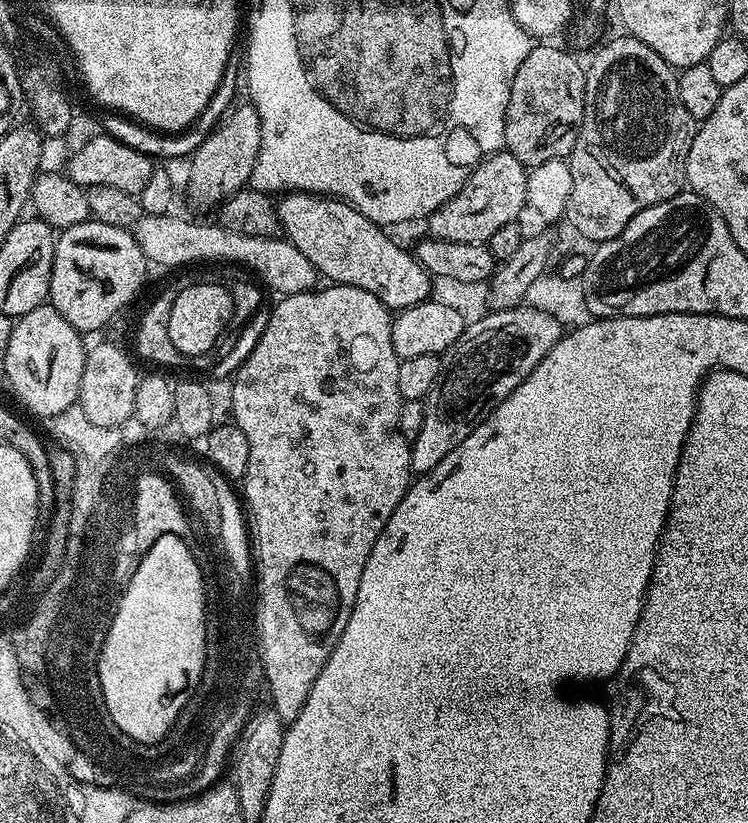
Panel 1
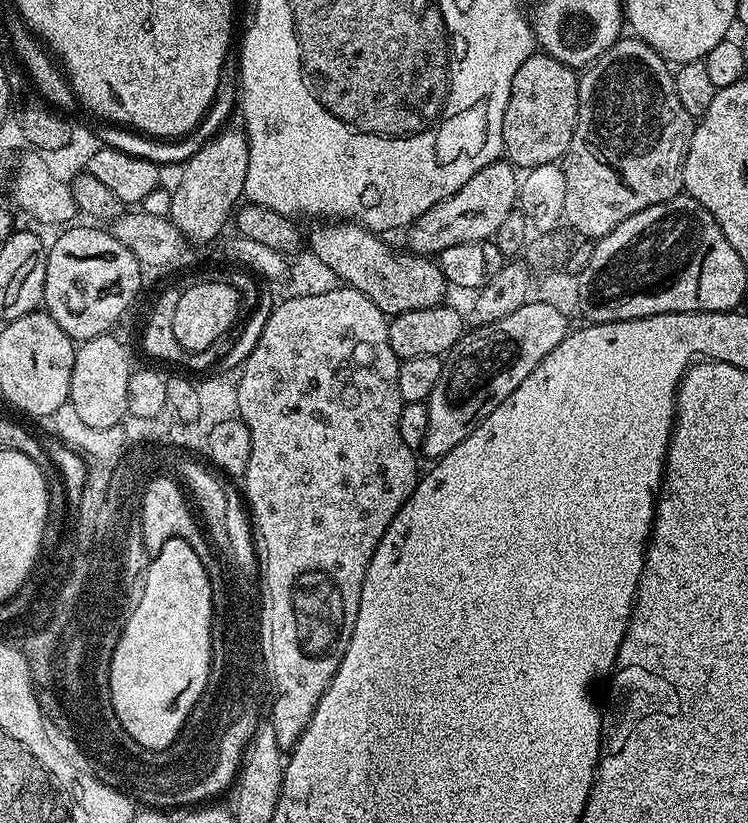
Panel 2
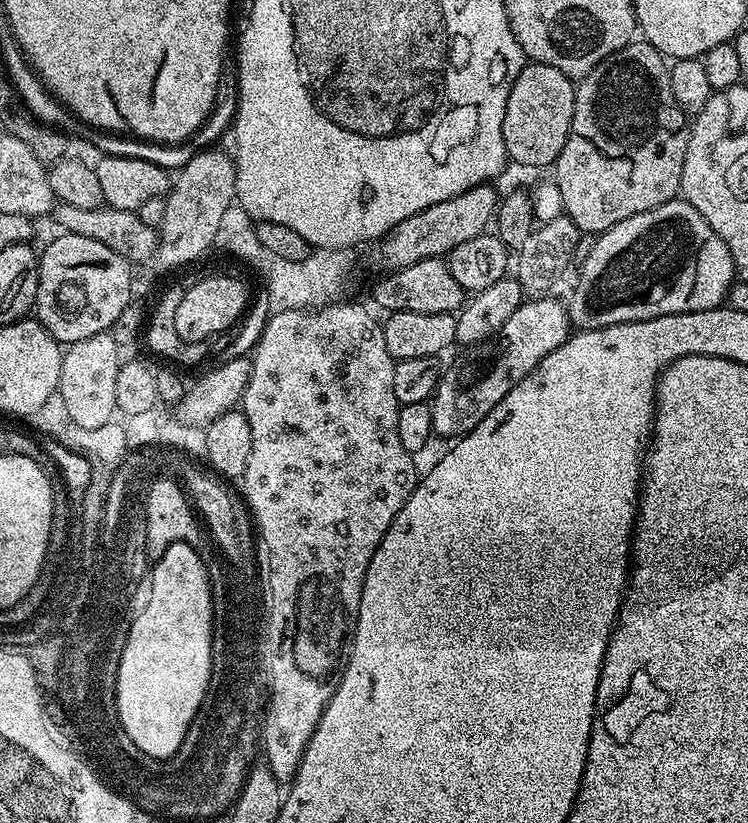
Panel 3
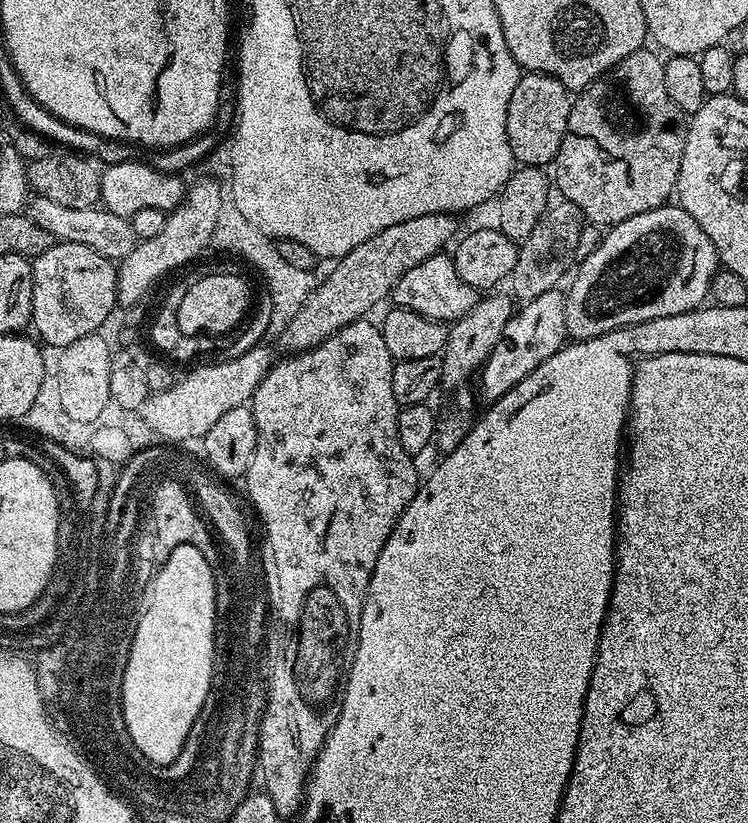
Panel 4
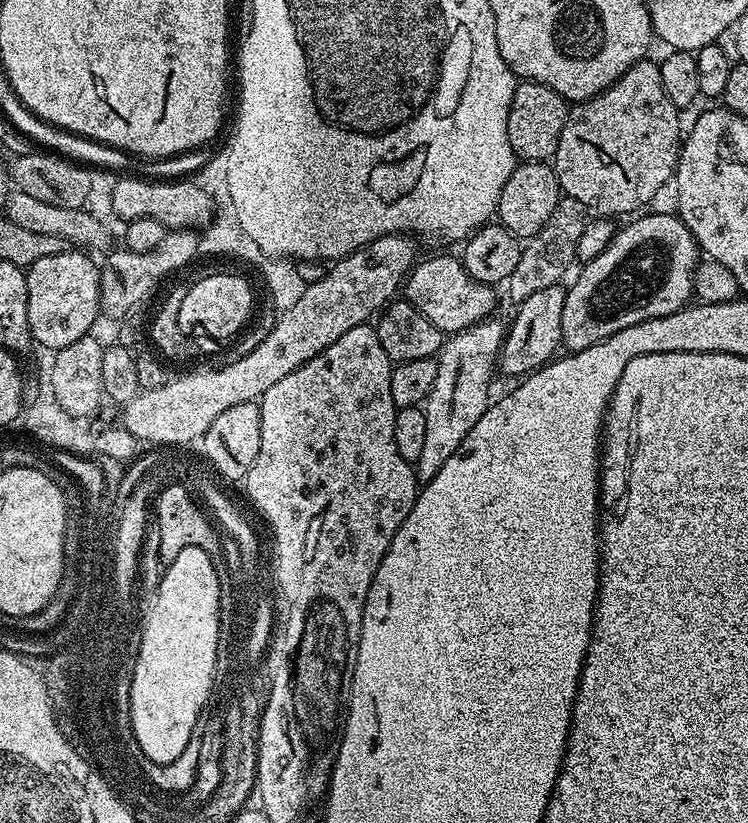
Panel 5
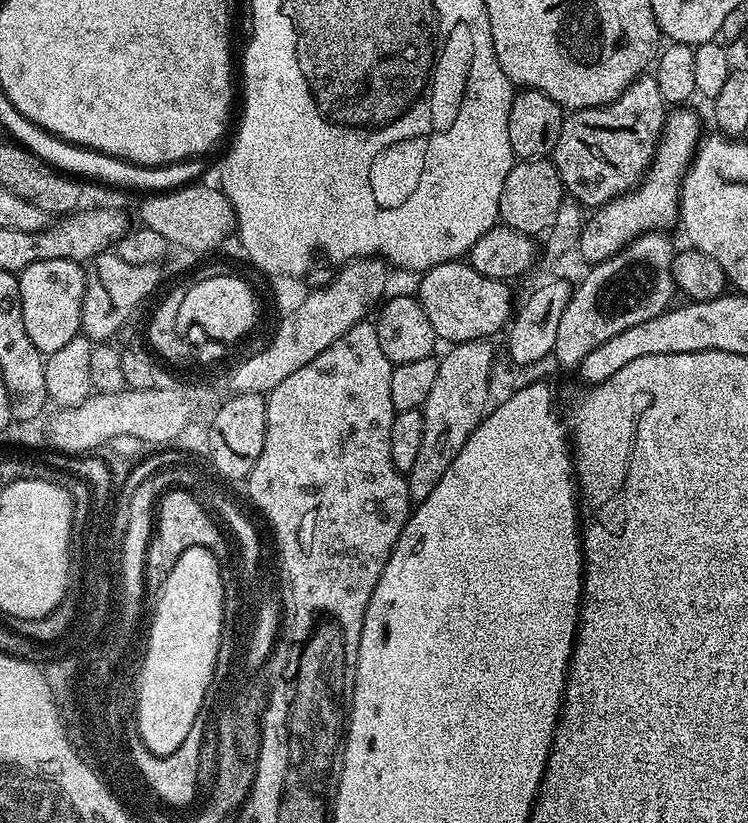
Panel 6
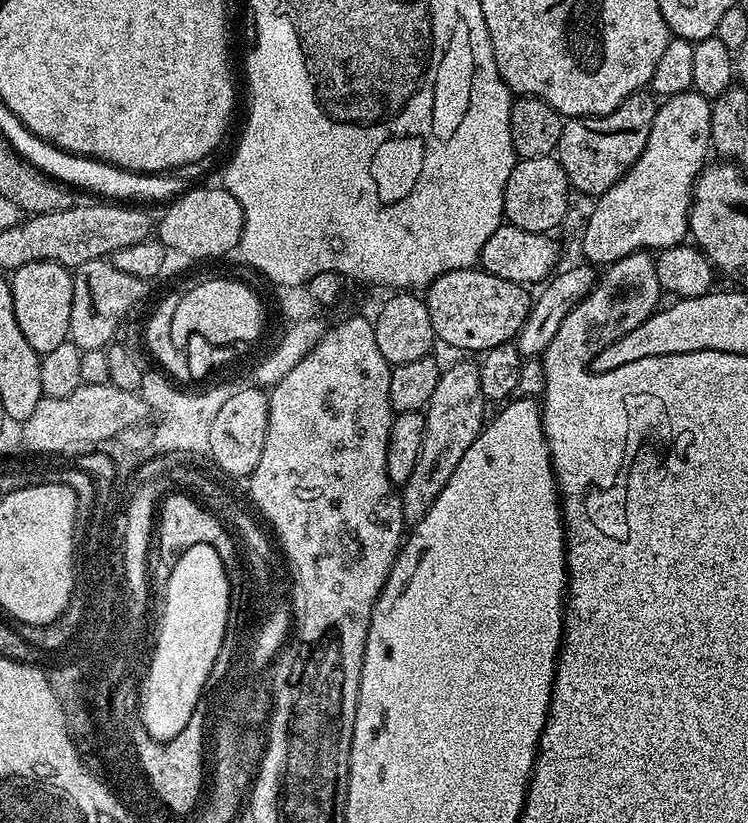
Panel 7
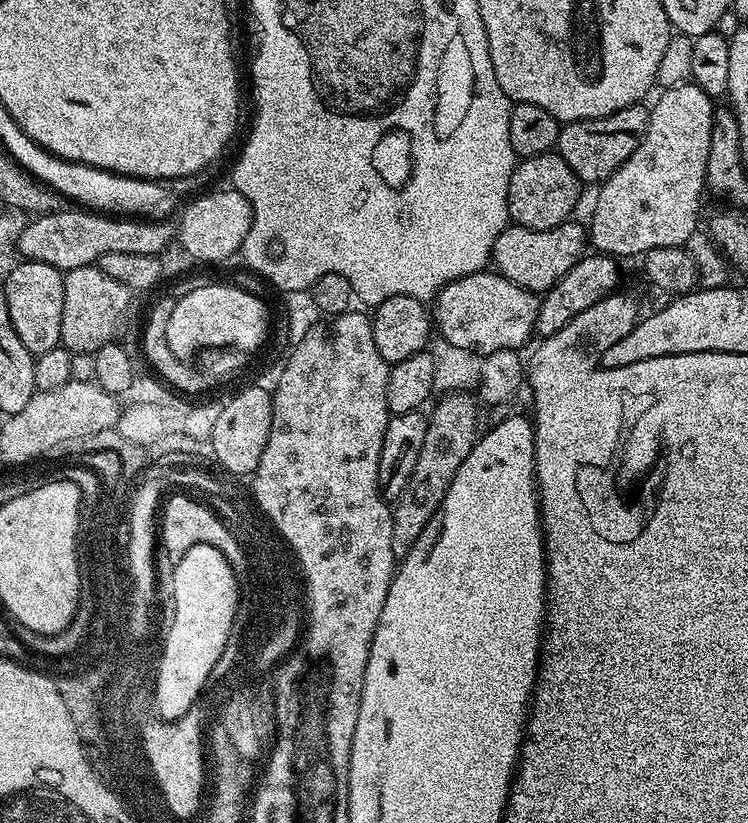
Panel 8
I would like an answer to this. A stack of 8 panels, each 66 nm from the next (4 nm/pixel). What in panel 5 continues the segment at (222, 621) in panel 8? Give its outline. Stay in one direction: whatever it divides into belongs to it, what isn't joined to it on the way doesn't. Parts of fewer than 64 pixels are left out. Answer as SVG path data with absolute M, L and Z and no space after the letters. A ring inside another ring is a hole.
M186 546L178 551L177 558L165 570L155 596L147 605L148 617L145 620L143 617L140 628L144 634L144 656L140 656L138 661L130 702L136 747L139 755L150 758L150 762L174 762L174 758L186 750L186 742L190 742L196 719L203 713L212 676L216 672L212 666L212 648L216 648L216 635L219 633L219 600L218 574L215 573L211 554L198 546Z

